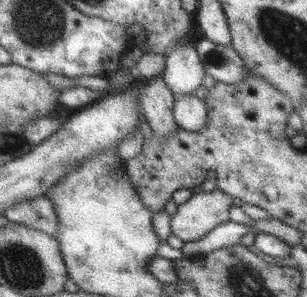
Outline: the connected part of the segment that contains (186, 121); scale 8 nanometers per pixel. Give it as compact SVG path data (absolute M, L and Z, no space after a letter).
M181 95L173 99L173 120L177 127L195 132L203 128L207 121L207 108L204 101L195 95Z

